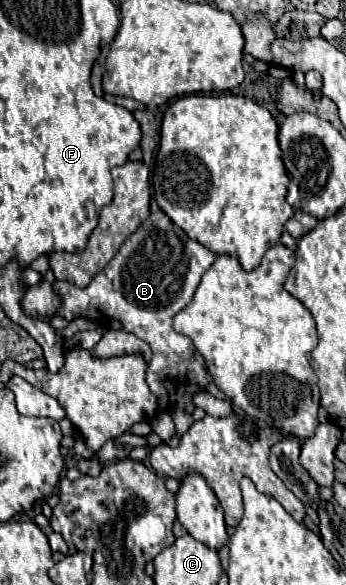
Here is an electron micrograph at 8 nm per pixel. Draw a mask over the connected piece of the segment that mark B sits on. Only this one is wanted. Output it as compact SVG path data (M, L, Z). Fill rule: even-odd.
M153 211L149 219L145 219L141 227L123 241L119 253L85 289L67 281L55 281L55 291L63 299L57 315L69 321L75 317L87 317L103 327L111 327L111 317L117 317L125 331L143 339L153 351L147 367L147 385L157 397L157 407L165 413L193 413L193 397L213 379L207 371L205 359L193 347L193 341L175 333L173 315L191 303L201 275L213 265L213 261L213 251L189 239L163 211Z

